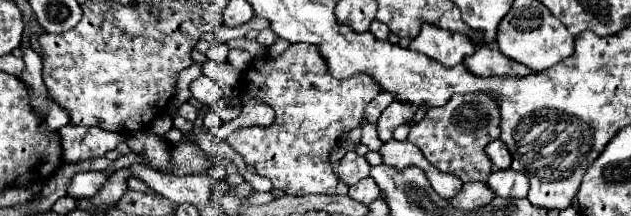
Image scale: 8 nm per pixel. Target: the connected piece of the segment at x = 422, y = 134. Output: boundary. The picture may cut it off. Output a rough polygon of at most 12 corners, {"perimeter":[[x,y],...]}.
{"perimeter":[[491,92],[429,108],[409,142],[441,172],[485,182],[499,138]]}

